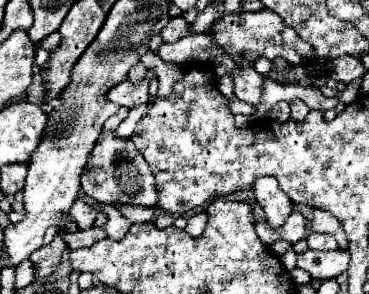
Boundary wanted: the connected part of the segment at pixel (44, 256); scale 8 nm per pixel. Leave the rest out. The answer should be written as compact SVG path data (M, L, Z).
M54 237L54 241L50 245L42 245L38 251L34 251L30 255L30 261L34 265L34 275L36 277L52 275L62 259L64 249L66 249L66 243L62 241L62 237Z

